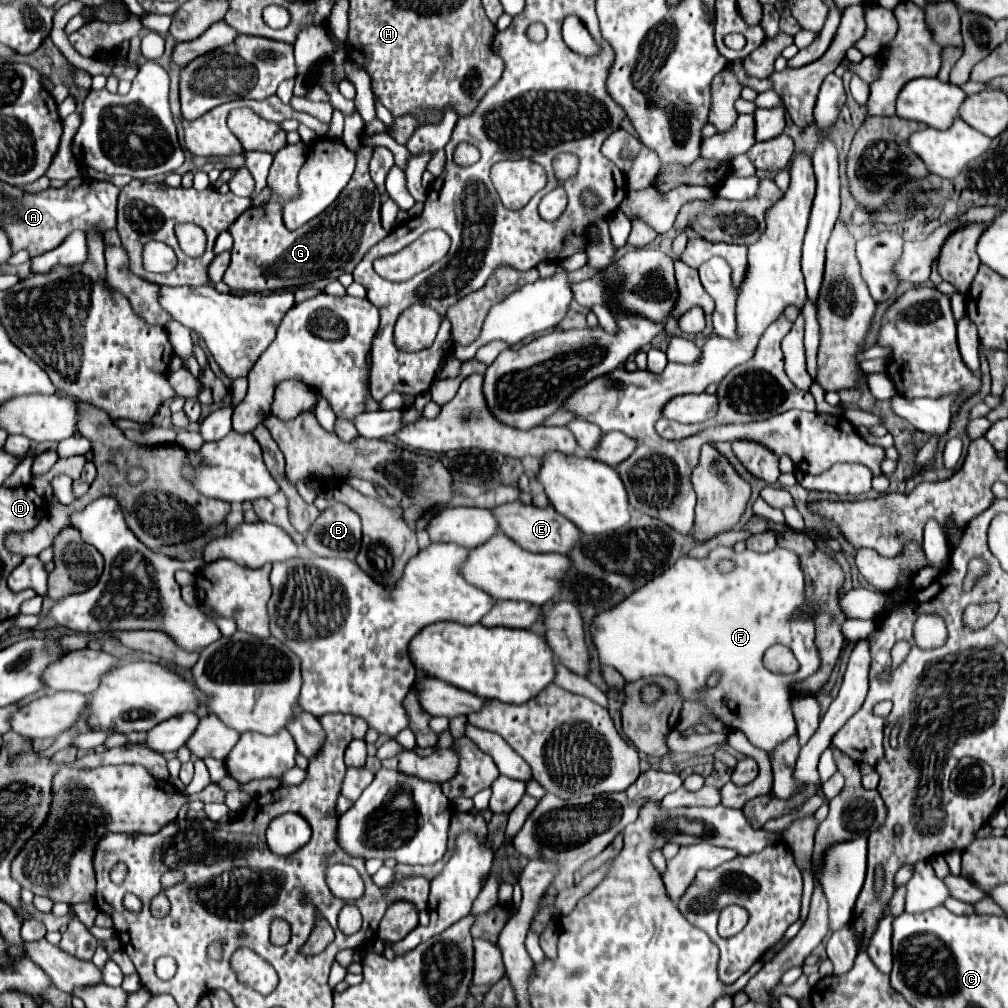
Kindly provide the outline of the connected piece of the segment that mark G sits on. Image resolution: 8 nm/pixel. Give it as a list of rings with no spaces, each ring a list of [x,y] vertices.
[[[355,112],[353,116],[345,116],[345,134],[343,142],[355,152],[357,166],[353,178],[343,188],[335,204],[317,216],[303,228],[291,232],[285,228],[282,218],[282,206],[287,200],[299,195],[297,172],[305,162],[307,148],[305,144],[287,144],[275,154],[273,166],[269,170],[267,186],[273,190],[270,201],[264,205],[253,206],[245,210],[231,226],[231,236],[235,238],[231,264],[223,276],[223,282],[231,290],[247,290],[247,292],[273,292],[283,288],[297,288],[301,284],[309,284],[321,278],[337,278],[341,274],[351,274],[353,268],[363,260],[371,246],[381,242],[387,232],[381,226],[381,200],[377,186],[369,176],[369,158],[371,150],[359,142],[357,132],[363,130],[363,120]]]

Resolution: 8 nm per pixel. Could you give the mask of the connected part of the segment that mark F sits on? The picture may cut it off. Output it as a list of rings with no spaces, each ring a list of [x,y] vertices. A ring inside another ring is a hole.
[[[721,546],[719,550],[711,550],[705,558],[679,558],[675,566],[655,576],[643,588],[633,592],[625,602],[609,612],[599,614],[591,632],[601,664],[619,670],[625,682],[667,676],[677,682],[677,692],[683,700],[701,700],[709,716],[719,720],[727,730],[739,730],[753,746],[771,752],[775,744],[781,744],[795,732],[793,712],[789,710],[791,686],[813,676],[821,668],[813,622],[815,606],[811,600],[807,600],[805,578],[797,552],[779,546],[765,554],[749,550],[735,552],[733,548]],[[719,556],[735,560],[735,570],[731,574],[717,572],[715,562]],[[775,644],[783,644],[795,654],[801,666],[799,672],[791,676],[779,676],[763,666],[761,660],[765,650]],[[715,670],[723,672],[723,680],[715,688],[707,688],[705,680]]]

